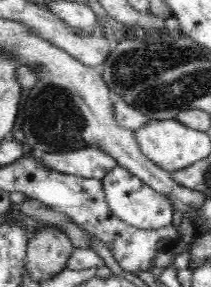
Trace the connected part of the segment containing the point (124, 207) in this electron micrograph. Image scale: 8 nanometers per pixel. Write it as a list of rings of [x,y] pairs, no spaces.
[[[116,165],[101,179],[104,184],[104,198],[110,206],[110,212],[136,228],[160,229],[172,223],[174,208],[164,194],[152,189],[152,186],[136,177],[125,167]]]

